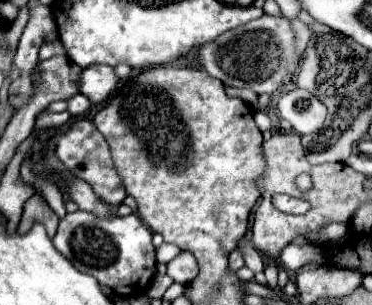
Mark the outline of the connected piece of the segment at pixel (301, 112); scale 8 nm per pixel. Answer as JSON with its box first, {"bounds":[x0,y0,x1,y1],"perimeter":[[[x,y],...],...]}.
{"bounds":[277,87,327,135],"perimeter":[[[301,87],[287,91],[279,99],[277,109],[279,109],[279,115],[287,119],[299,135],[319,131],[327,115],[327,107],[317,97],[307,93],[307,89],[301,89]]]}

